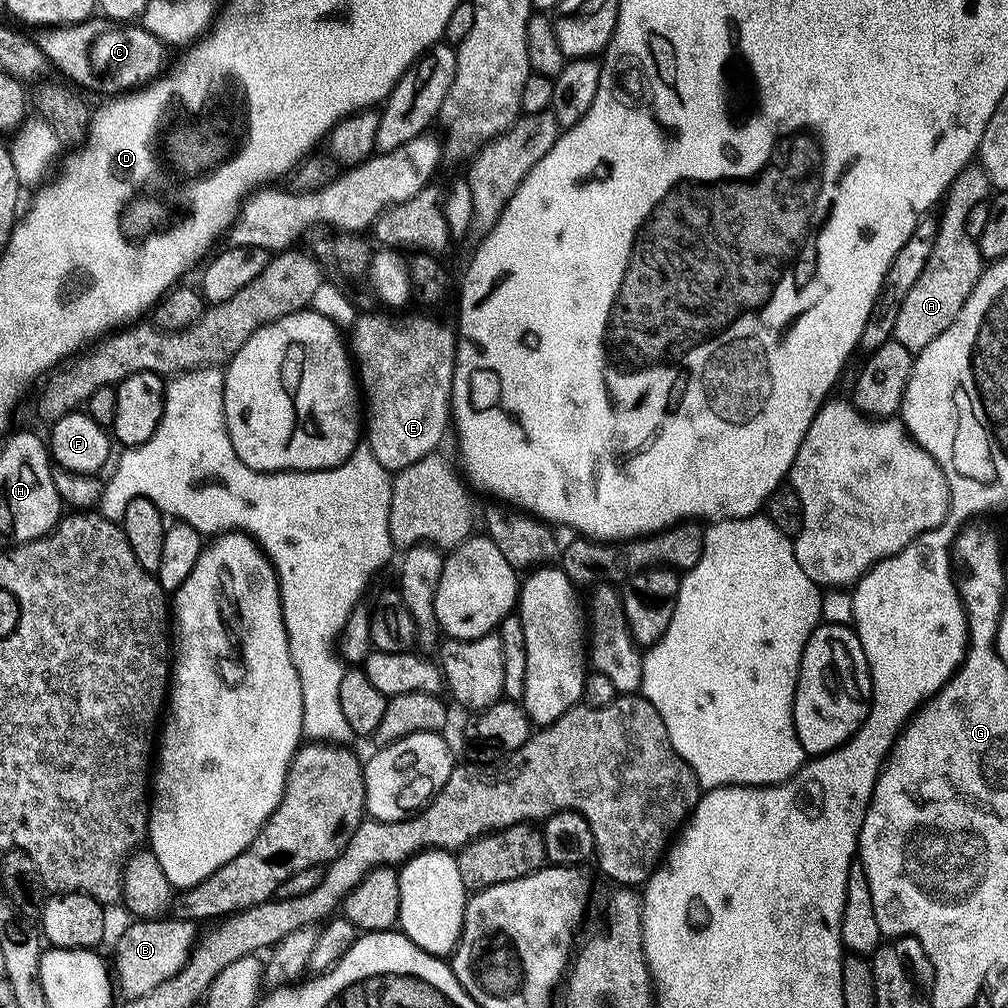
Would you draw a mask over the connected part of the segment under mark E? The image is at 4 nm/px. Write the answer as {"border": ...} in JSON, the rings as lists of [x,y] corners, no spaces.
{"border":[[[368,312],[357,315],[350,329],[350,356],[354,361],[354,372],[358,377],[358,388],[362,393],[362,432],[366,437],[366,446],[378,458],[378,462],[389,474],[401,472],[406,466],[418,462],[418,458],[426,458],[437,451],[436,448],[444,440],[444,431],[450,428],[450,407],[452,405],[452,378],[456,365],[456,338],[451,327],[443,328],[436,320],[428,316],[408,316],[405,320],[395,320],[392,316],[383,316],[380,312]]]}

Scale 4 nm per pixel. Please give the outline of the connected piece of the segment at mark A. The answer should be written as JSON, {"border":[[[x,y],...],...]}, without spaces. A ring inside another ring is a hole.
{"border":[[[969,166],[959,172],[950,181],[946,195],[943,197],[944,209],[938,212],[940,225],[934,238],[934,250],[930,250],[930,258],[926,262],[926,270],[914,282],[910,294],[902,302],[902,310],[898,310],[898,322],[894,322],[893,340],[902,342],[906,350],[914,354],[930,346],[942,330],[946,330],[958,318],[966,298],[974,290],[980,273],[986,267],[986,261],[980,255],[980,245],[966,230],[966,218],[974,206],[985,203],[990,196],[988,175],[979,166]]]}

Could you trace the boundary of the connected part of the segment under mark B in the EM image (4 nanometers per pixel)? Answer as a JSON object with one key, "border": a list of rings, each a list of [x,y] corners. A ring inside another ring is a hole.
{"border":[[[157,918],[154,920],[137,919],[126,934],[114,943],[114,984],[124,1000],[133,1000],[142,994],[150,994],[154,986],[166,982],[188,961],[188,953],[198,943],[198,928],[193,921],[175,918]]]}

